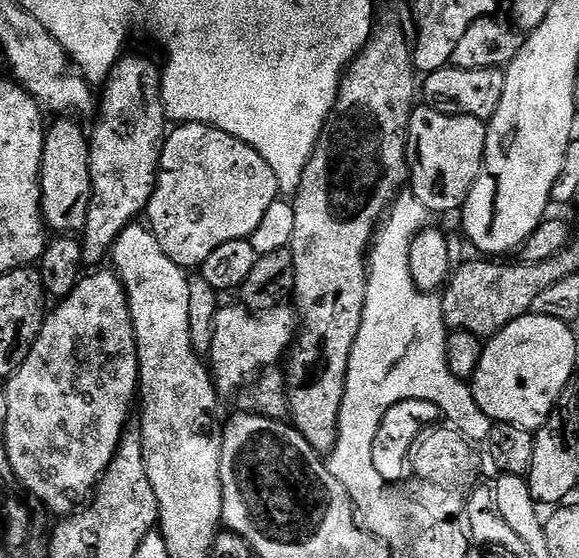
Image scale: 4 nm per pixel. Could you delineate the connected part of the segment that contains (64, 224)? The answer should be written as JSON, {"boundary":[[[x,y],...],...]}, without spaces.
{"boundary":[[[58,118],[46,129],[46,141],[42,151],[42,218],[47,229],[54,234],[78,234],[88,222],[92,174],[90,173],[90,142],[87,129],[82,129],[77,119]]]}

